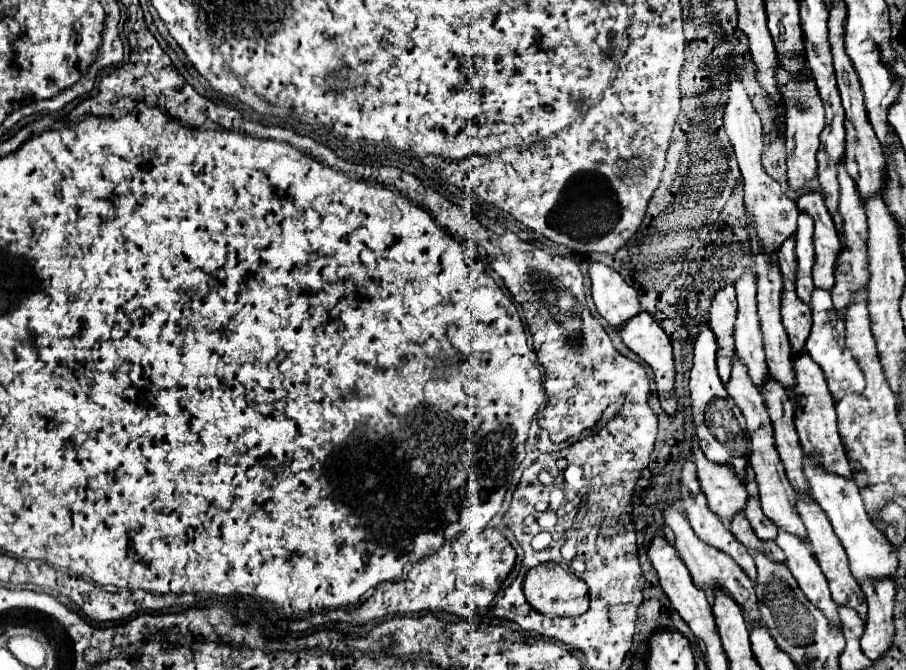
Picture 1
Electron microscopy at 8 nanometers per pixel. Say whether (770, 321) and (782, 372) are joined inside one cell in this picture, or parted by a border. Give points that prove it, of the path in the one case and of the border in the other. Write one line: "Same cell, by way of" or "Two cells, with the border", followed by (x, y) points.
Same cell, by way of (774, 347)

